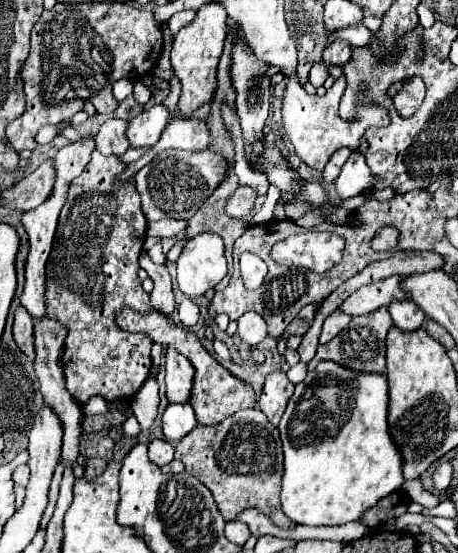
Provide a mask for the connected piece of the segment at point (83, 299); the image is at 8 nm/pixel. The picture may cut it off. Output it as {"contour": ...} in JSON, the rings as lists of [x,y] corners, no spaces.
{"contour":[[[99,151],[91,153],[85,171],[71,183],[45,271],[47,315],[69,329],[61,359],[69,393],[81,407],[93,395],[101,395],[109,407],[115,407],[101,415],[85,413],[81,423],[81,433],[85,435],[121,425],[127,415],[117,405],[131,401],[151,369],[149,351],[153,341],[147,335],[121,331],[115,325],[115,311],[123,305],[139,313],[151,309],[149,295],[137,277],[137,257],[145,243],[147,219],[141,213],[135,183],[123,187],[113,183],[123,169],[125,165],[117,157],[105,157]]]}

